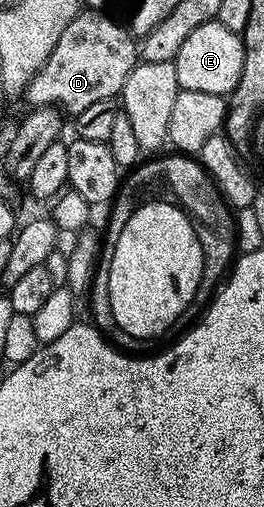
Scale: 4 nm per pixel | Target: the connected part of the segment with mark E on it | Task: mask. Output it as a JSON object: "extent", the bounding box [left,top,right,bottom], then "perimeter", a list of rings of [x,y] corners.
{"extent":[173,19,245,97],"perimeter":[[[218,19],[204,22],[180,46],[180,54],[173,60],[176,78],[181,90],[201,90],[203,94],[220,94],[229,97],[240,82],[244,70],[245,46],[239,33],[220,26]]]}

